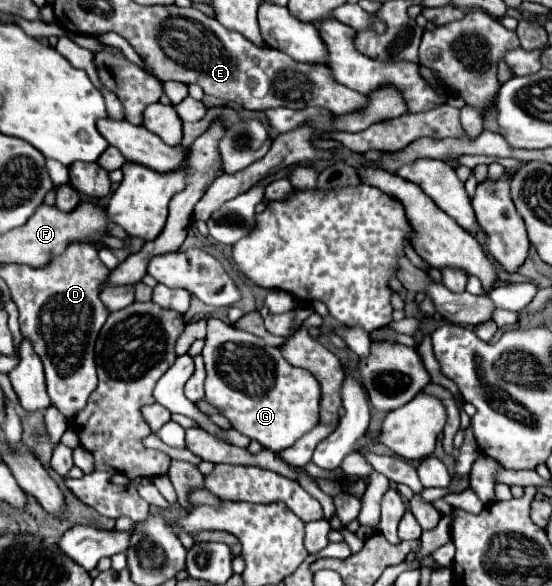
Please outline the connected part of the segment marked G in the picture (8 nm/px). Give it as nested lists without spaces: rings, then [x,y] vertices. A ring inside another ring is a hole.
[[[221,319],[207,321],[207,339],[203,347],[203,359],[207,369],[205,379],[205,401],[213,405],[223,417],[229,419],[231,427],[243,433],[249,439],[259,441],[263,447],[279,453],[291,447],[297,439],[301,439],[307,431],[311,431],[319,423],[319,399],[321,387],[317,379],[299,367],[293,367],[285,361],[277,347],[267,345],[261,337],[255,337],[247,331],[235,329]]]

